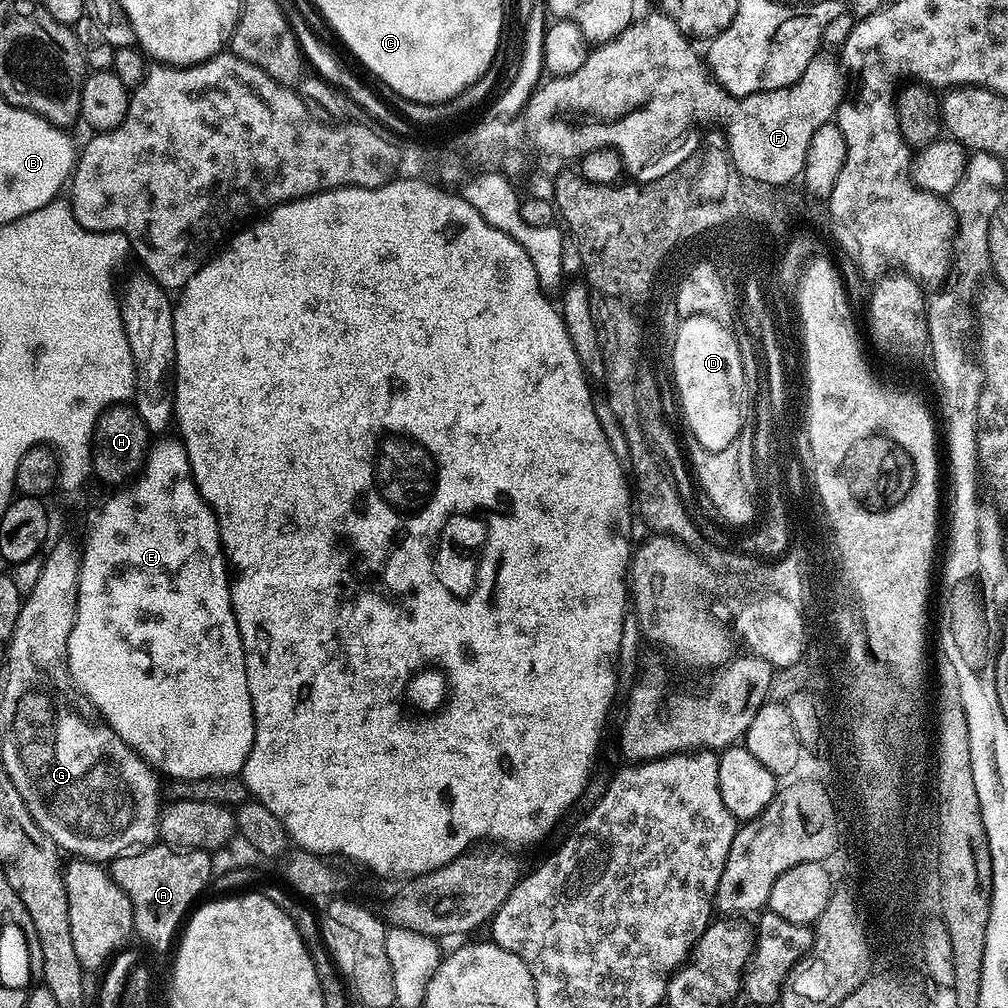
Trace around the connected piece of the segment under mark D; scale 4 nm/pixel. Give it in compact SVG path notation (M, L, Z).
M709 316L683 320L674 338L670 376L683 423L692 431L691 439L697 440L706 452L724 451L740 439L746 417L744 374L738 342L730 328Z

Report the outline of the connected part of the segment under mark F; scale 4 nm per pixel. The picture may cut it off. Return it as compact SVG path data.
M817 56L806 66L799 82L792 86L792 98L759 97L753 103L755 114L744 112L744 108L732 108L732 118L728 118L728 124L722 130L727 147L736 151L734 159L741 176L782 188L803 175L810 139L819 126L833 121L836 108L843 100L839 75L841 73L834 60Z

